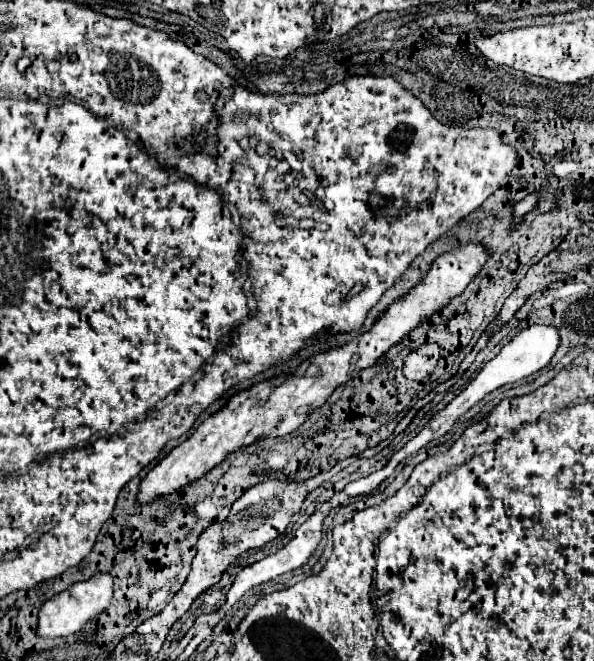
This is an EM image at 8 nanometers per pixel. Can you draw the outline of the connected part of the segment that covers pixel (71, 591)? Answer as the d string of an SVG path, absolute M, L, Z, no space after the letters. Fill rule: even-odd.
M96 574L86 582L76 582L68 590L56 594L42 606L42 614L38 620L36 634L40 638L66 638L74 636L84 630L84 626L98 618L112 602L112 576L110 574Z

